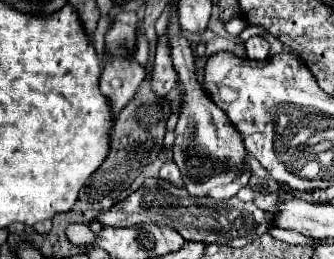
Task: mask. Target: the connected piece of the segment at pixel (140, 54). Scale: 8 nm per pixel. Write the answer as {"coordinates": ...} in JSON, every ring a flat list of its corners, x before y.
{"coordinates":[[138,35,138,45,134,51,135,59,142,65,146,65,148,62,148,39,146,35]]}

